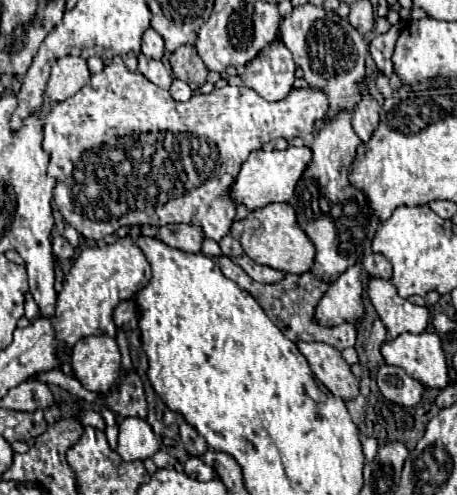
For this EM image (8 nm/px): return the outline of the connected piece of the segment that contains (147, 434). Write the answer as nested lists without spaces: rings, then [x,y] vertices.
[[[127,417],[119,425],[119,447],[117,453],[123,461],[143,461],[159,449],[153,429],[147,421],[137,417]]]

